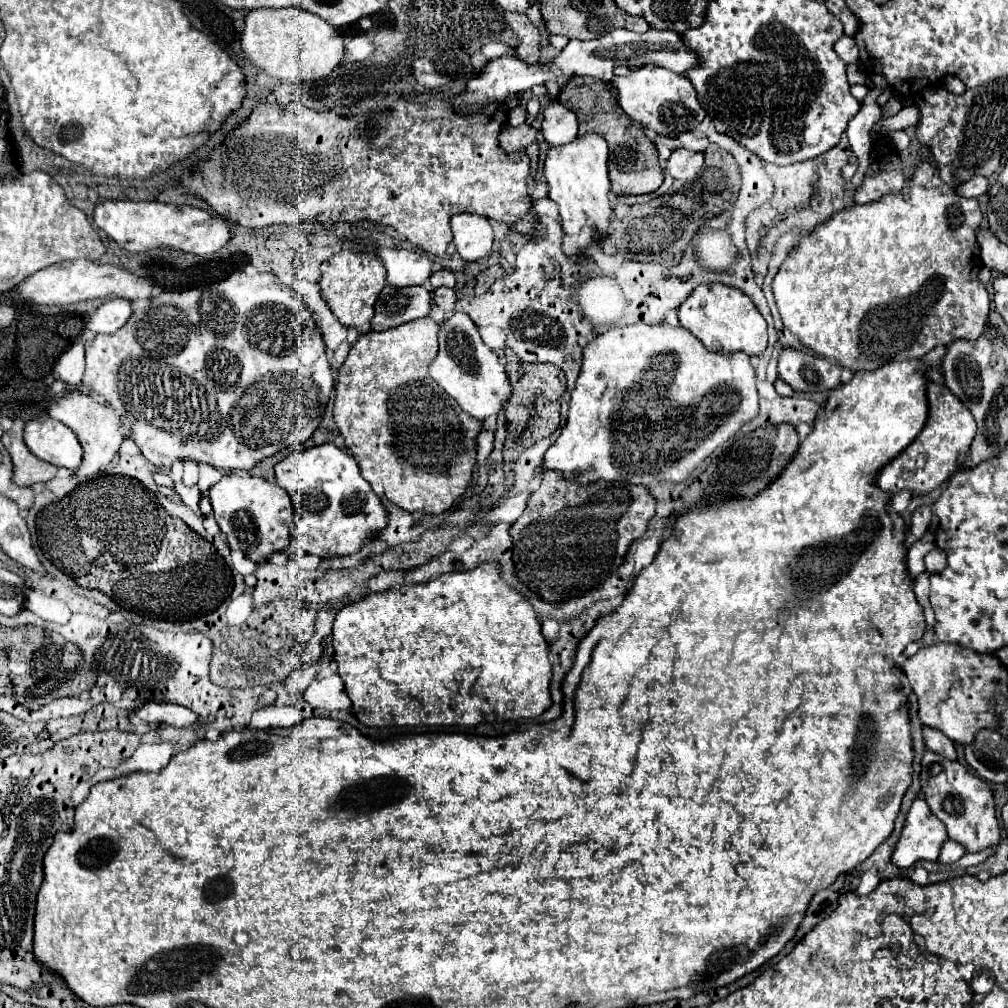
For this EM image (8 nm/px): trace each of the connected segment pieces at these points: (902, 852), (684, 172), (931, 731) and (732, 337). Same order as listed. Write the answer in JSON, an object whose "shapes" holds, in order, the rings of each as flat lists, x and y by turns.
{"shapes":[[[917,798,907,814,901,838,893,850,893,864,901,868,909,868,917,862,931,860,935,862,941,854,943,842,947,842,947,830,937,816,931,814,927,802]],[[677,148,667,160,667,172,675,180,683,180,683,182,693,180,695,174,701,170,701,166,703,166,703,154,685,148]],[[923,728,923,736,925,736,925,744,929,750,949,758,949,760,957,760,957,752,955,752,955,744,943,734,943,732,937,732,935,728]],[[701,284,695,288,689,298,677,308,679,322,683,328,687,328,693,336,701,340,701,344,713,352,729,354,729,352,745,352,749,356,759,356,767,348,767,322,761,316,761,312,755,308,755,304,735,286,727,284]]]}

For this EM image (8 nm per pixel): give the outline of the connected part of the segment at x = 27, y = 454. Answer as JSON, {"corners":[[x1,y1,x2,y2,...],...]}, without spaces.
{"corners":[[15,418,13,428,9,432,3,434,1,442,3,446,9,450,13,464,15,464,15,476,13,480,19,486,33,486,37,482,47,482,57,474,57,466,37,458,25,444,23,440,23,432,25,432,25,422,21,418]]}

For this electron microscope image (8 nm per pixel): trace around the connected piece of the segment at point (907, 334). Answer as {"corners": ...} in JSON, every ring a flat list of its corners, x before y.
{"corners":[[927,160,919,162,915,166,913,176,905,182,903,190,897,194,887,194,881,200,875,200,871,204,863,204,863,206,851,206,845,208,837,214,833,214,829,220,825,220,823,224,819,224,813,232,809,232,807,236,801,236,795,246,789,250,785,262,781,264,779,272,773,278,773,294,775,294,775,302,781,314,783,324,813,352,825,356,825,358,835,358,841,366,849,368,851,372,861,372,861,370,877,370,883,364,889,362,903,362,903,360,917,360,921,356,925,356,929,350,933,350,935,346,947,346,957,338,965,338,965,340,975,340,981,332,983,326,987,324,987,316,989,316,989,294,985,290,985,286,979,282,977,274,983,268,981,264,981,256,979,256,979,248,977,248,977,228,981,224,981,210,975,198,965,198,957,192,957,188,963,182,955,180,951,184,943,182,939,176,939,168,929,164]]}

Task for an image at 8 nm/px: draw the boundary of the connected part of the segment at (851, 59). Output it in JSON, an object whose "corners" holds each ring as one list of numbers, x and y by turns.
{"corners":[[843,36,835,42,835,52,837,56,845,62,845,64,855,64,859,62,859,50,857,50,857,44,855,40,851,40,849,36]]}

